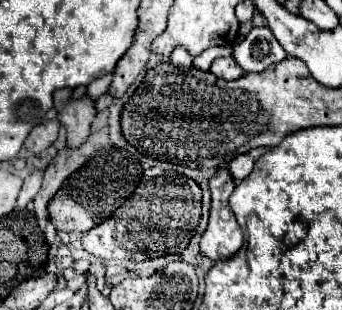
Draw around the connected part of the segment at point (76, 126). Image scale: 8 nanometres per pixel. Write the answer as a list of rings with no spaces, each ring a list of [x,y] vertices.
[[[72,90],[60,92],[58,94],[60,100],[56,100],[56,106],[58,106],[58,120],[68,130],[66,148],[76,150],[90,136],[90,124],[92,124],[94,116],[96,116],[96,108],[88,98],[82,98],[78,102],[66,102],[70,98],[70,94],[72,94]]]

